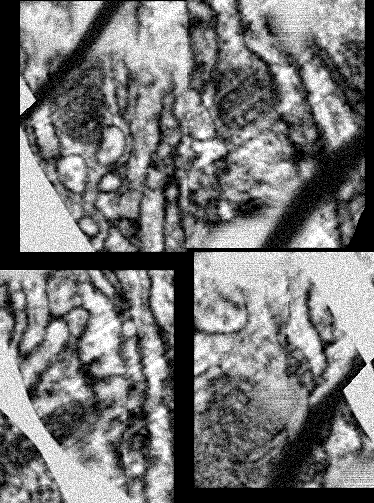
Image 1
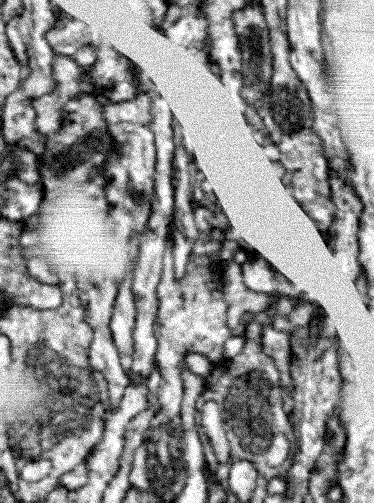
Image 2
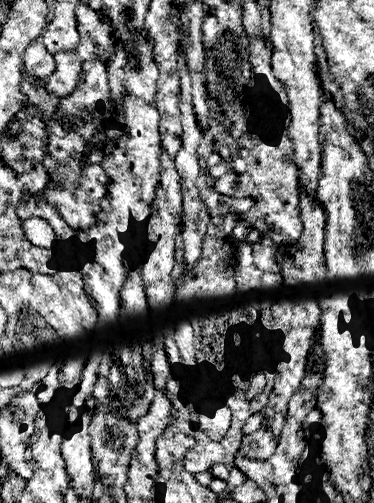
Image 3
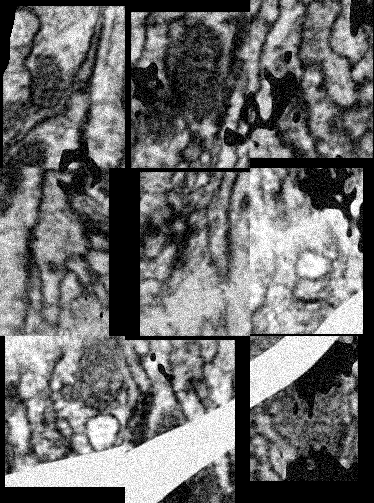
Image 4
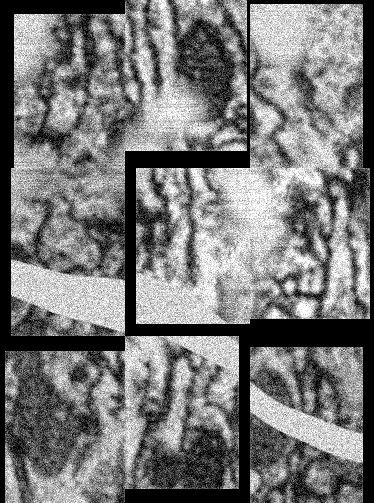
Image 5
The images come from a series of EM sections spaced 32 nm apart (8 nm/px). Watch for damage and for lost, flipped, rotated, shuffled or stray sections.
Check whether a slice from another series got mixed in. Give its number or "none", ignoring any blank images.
none

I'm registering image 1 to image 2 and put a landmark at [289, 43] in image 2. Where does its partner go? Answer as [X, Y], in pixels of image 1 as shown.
[242, 23]

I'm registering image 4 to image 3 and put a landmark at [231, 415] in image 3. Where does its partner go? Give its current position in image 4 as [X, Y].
[87, 423]

